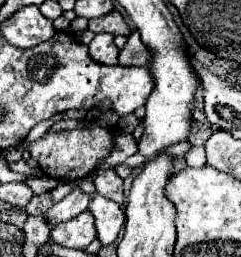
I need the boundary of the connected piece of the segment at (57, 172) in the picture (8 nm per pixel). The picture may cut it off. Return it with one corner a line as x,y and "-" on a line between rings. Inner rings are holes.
89,123
85,127
73,129
73,131
51,131
47,135
43,135
41,139
37,139
35,143
27,143
27,151
31,153
31,157
39,163
39,167
43,169
43,173
51,179
63,181
63,183
73,183
73,181
81,181
85,177
89,177
99,163
103,161
103,157
107,157
107,153
111,153
111,145
115,145
113,141
113,133
111,127
101,127
95,123

